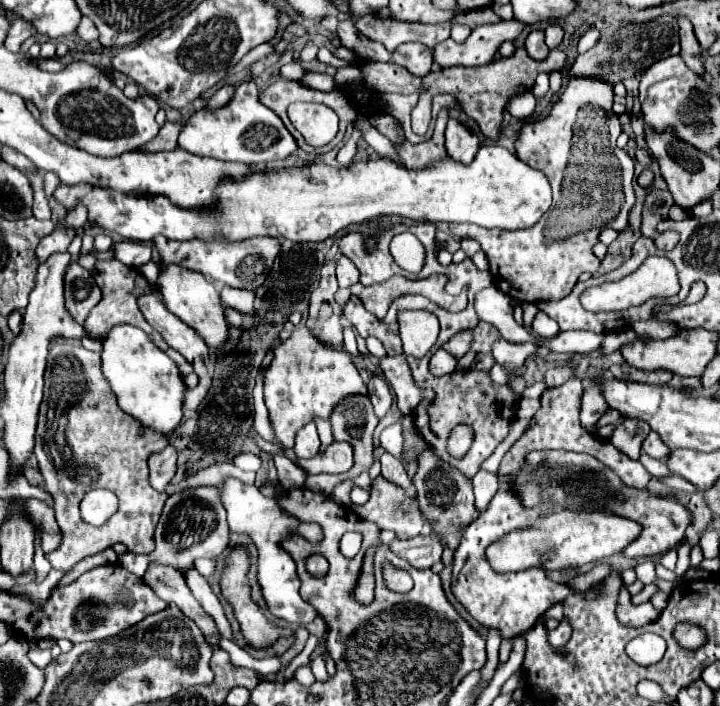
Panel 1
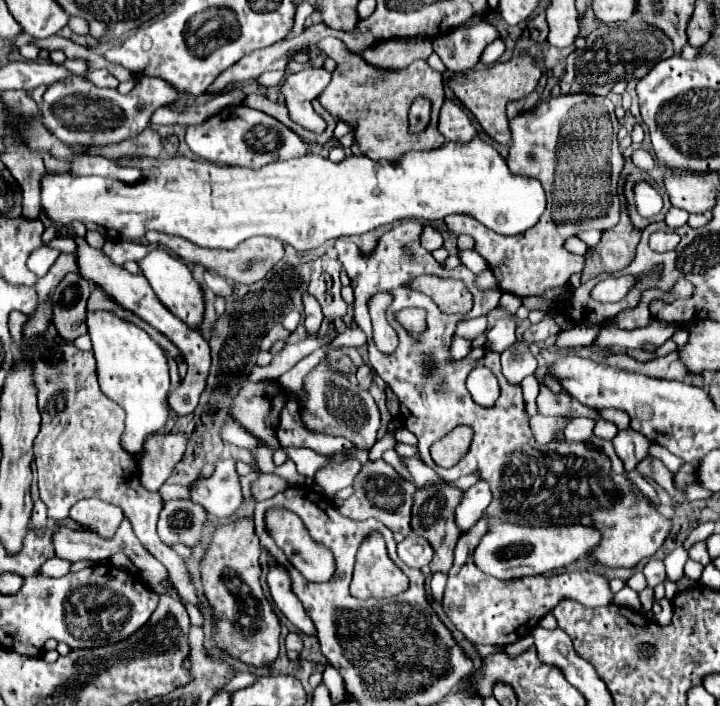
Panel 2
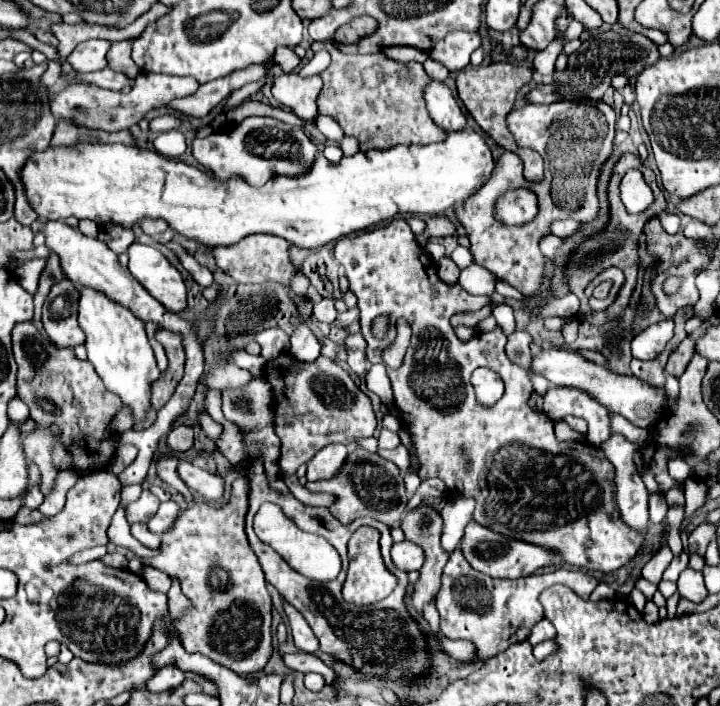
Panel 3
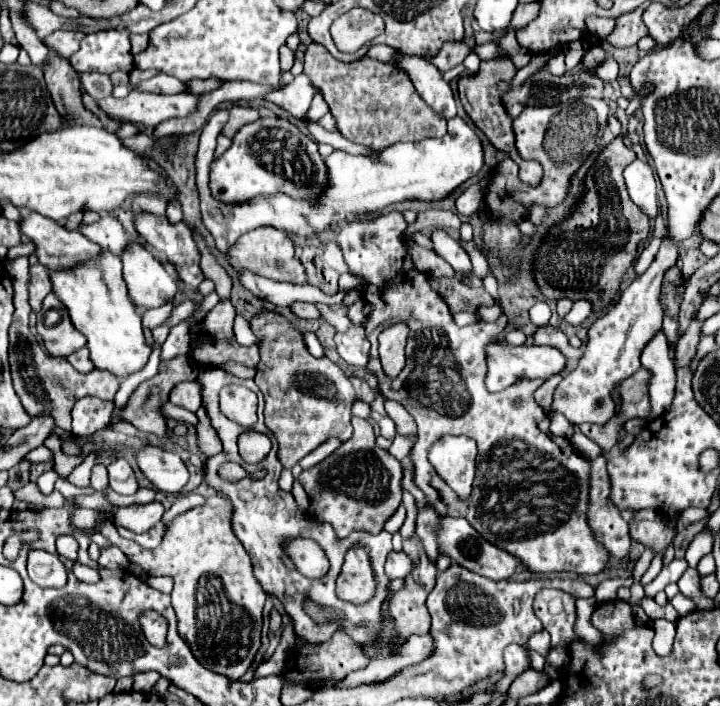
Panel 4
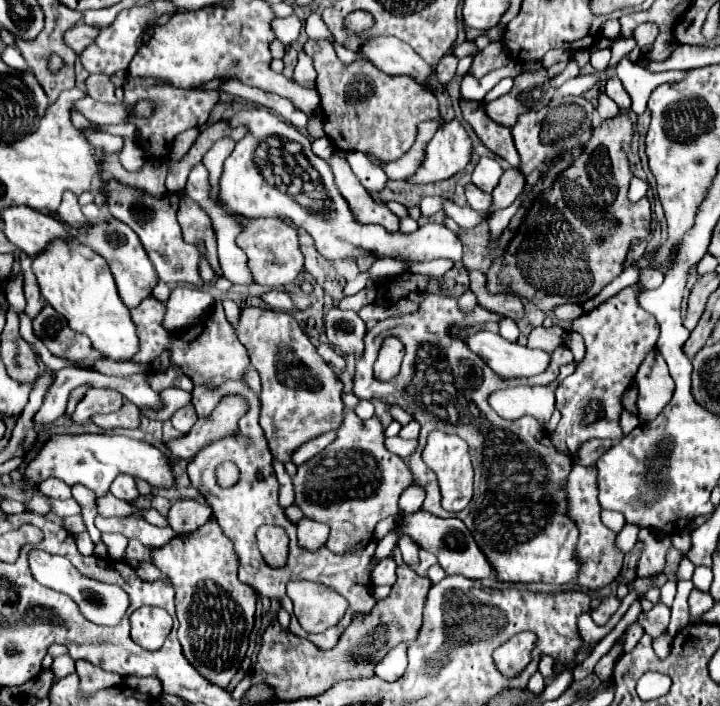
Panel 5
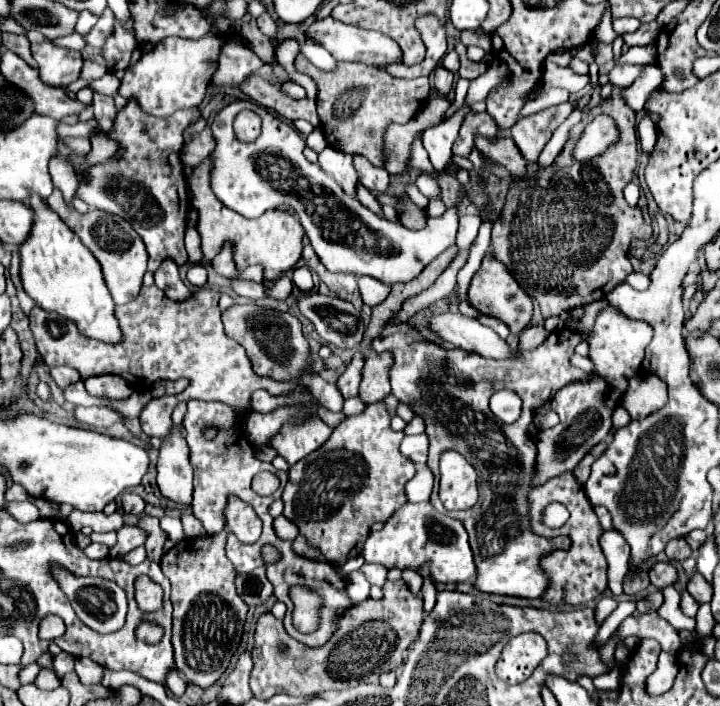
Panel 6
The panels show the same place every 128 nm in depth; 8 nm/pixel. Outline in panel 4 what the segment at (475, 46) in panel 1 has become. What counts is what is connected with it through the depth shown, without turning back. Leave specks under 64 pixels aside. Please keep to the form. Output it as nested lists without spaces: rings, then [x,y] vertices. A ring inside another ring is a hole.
[[[448,42],[448,44],[444,44],[444,48],[440,48],[440,52],[436,56],[432,56],[430,62],[440,72],[446,72],[446,70],[452,70],[454,66],[462,64],[470,52],[472,52],[472,46],[468,46],[466,42]]]

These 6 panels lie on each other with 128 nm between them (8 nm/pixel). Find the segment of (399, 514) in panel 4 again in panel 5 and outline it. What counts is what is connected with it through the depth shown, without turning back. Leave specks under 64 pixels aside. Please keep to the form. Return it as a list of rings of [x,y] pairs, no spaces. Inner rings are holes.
[[[387,518],[380,521],[374,530],[374,537],[377,540],[381,540],[388,532],[393,530],[396,527],[396,519],[394,518]]]

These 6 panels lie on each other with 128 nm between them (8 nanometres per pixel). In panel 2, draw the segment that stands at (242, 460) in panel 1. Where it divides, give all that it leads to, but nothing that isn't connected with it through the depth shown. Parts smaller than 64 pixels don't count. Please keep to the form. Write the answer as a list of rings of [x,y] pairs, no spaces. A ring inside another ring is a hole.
[[[220,460],[216,472],[204,478],[192,490],[192,500],[202,504],[210,514],[218,518],[230,518],[238,512],[244,494],[238,482],[236,460]],[[272,562],[268,568],[268,588],[272,594],[274,604],[278,606],[278,610],[304,634],[314,634],[314,624],[310,620],[310,616],[304,612],[300,600],[296,598],[296,594],[292,592],[292,584],[290,584],[290,574],[288,570],[278,564]]]

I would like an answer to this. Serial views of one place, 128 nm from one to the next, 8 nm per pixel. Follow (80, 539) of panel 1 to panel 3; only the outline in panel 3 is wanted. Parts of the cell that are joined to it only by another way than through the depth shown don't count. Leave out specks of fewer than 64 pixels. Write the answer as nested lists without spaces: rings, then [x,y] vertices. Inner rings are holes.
[[[32,322],[16,324],[12,330],[12,348],[18,364],[18,396],[30,406],[30,416],[36,424],[34,432],[24,438],[26,458],[36,462],[40,470],[40,492],[46,496],[56,482],[60,468],[52,462],[52,450],[60,444],[72,462],[72,468],[80,474],[94,470],[106,470],[116,452],[112,436],[112,418],[122,408],[122,400],[108,392],[96,376],[96,370],[88,360],[78,360],[72,348],[56,348],[48,342]],[[48,426],[58,426],[60,432],[40,432]],[[138,522],[138,524],[132,524],[130,531],[132,536],[134,536],[142,546],[146,546],[146,548],[158,548],[158,546],[160,546],[160,536],[152,534],[146,524],[140,524],[140,522]]]

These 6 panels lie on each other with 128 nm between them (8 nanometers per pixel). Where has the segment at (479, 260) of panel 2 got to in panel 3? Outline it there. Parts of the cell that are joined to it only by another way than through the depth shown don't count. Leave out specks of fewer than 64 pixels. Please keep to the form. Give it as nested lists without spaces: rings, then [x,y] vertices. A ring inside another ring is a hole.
[[[458,246],[454,252],[452,252],[452,256],[450,256],[460,268],[464,268],[464,266],[470,266],[474,260],[472,260],[472,254],[466,250],[466,248],[462,248],[462,246]]]

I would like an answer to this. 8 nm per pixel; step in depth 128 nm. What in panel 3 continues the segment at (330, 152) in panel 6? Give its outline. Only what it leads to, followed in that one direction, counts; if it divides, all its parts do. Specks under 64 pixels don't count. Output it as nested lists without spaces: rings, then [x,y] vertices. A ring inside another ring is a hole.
[[[404,218],[390,222],[384,228],[376,228],[372,232],[360,236],[340,238],[334,246],[334,258],[344,266],[346,278],[350,280],[350,290],[358,298],[360,308],[360,326],[362,336],[366,340],[366,358],[376,364],[382,362],[382,352],[396,338],[394,322],[398,318],[408,320],[412,328],[412,340],[398,370],[388,370],[394,404],[406,422],[406,430],[416,446],[420,458],[420,478],[438,476],[446,482],[452,494],[470,494],[478,500],[474,520],[490,530],[496,530],[508,538],[526,540],[532,544],[540,544],[560,552],[568,566],[578,570],[598,570],[598,572],[614,572],[626,566],[646,540],[646,530],[636,532],[628,528],[620,518],[620,510],[616,506],[616,488],[614,488],[614,468],[604,452],[592,444],[584,442],[560,442],[554,436],[554,422],[548,420],[546,414],[536,414],[530,410],[528,396],[534,390],[528,378],[528,372],[516,364],[512,364],[506,354],[506,336],[500,328],[494,328],[488,334],[478,334],[470,342],[462,342],[456,338],[454,328],[450,326],[450,318],[458,310],[478,310],[480,296],[468,294],[460,284],[444,284],[436,272],[434,260],[418,246],[408,222]],[[390,312],[392,326],[384,340],[376,340],[370,332],[370,324],[374,314]],[[486,366],[492,370],[500,370],[500,378],[506,384],[504,396],[496,404],[496,408],[480,408],[474,398],[474,388],[470,386],[470,374],[478,368]],[[468,460],[472,460],[472,468],[466,468]]]

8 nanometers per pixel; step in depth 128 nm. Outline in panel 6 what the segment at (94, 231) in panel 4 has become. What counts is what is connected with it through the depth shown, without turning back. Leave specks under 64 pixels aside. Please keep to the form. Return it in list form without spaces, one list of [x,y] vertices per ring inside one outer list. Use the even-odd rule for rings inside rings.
[[[52,160],[50,162],[50,174],[54,180],[54,186],[62,192],[66,204],[72,204],[74,196],[76,196],[76,188],[78,188],[78,180],[74,174],[74,168],[68,166],[64,160]]]

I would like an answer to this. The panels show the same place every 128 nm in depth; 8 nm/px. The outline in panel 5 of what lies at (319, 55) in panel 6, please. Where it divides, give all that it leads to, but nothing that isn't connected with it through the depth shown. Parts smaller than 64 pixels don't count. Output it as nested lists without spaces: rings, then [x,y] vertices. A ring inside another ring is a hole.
[[[300,52],[300,56],[298,56],[298,64],[296,64],[296,70],[294,70],[294,80],[296,80],[296,84],[300,84],[304,88],[314,88],[313,62],[304,54],[306,52]]]

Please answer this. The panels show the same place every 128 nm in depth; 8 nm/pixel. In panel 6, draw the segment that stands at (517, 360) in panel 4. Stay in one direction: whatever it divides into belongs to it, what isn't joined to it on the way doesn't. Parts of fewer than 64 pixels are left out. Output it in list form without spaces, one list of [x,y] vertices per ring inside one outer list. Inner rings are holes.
[[[442,312],[442,314],[432,314],[428,322],[430,322],[430,328],[436,334],[440,334],[444,342],[454,344],[456,348],[476,352],[492,360],[516,358],[516,354],[510,350],[506,340],[502,340],[492,328],[480,324],[474,318],[466,318],[462,314],[452,314],[452,312]]]

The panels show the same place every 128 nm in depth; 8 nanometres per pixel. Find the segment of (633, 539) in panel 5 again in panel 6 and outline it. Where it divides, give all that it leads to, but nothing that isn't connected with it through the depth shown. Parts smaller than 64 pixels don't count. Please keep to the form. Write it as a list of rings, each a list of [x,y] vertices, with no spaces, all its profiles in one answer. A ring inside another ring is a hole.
[[[608,530],[602,534],[602,550],[608,560],[608,590],[618,596],[623,593],[624,574],[628,572],[630,546],[618,530]]]

